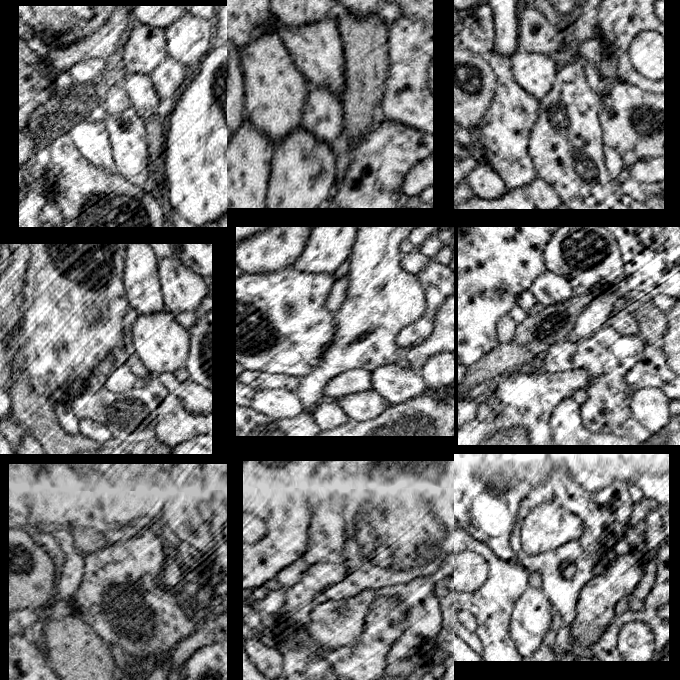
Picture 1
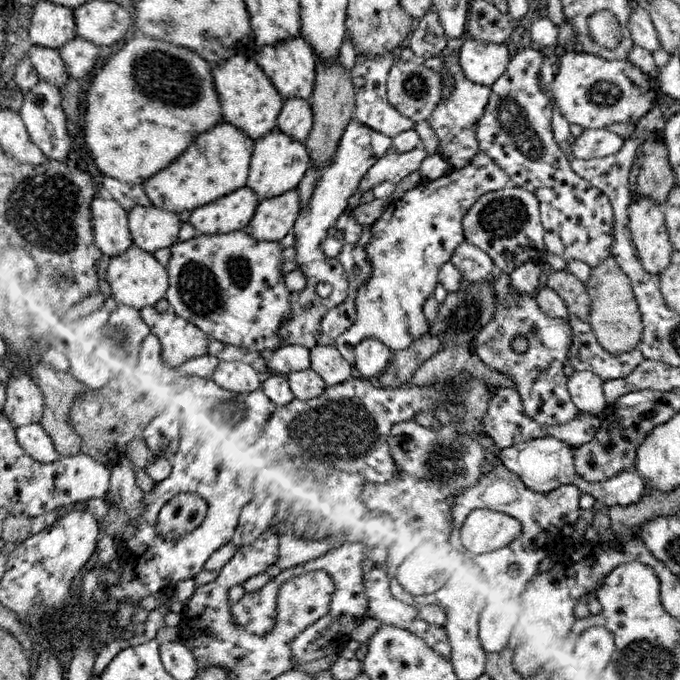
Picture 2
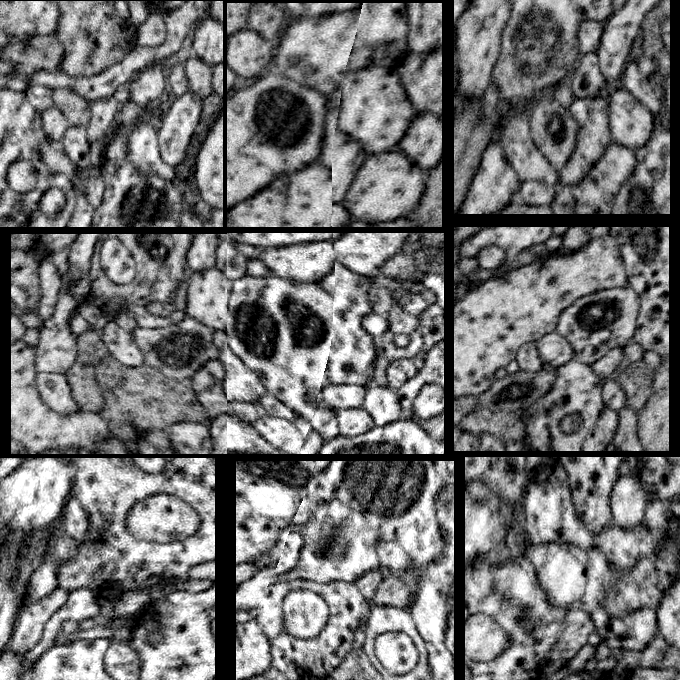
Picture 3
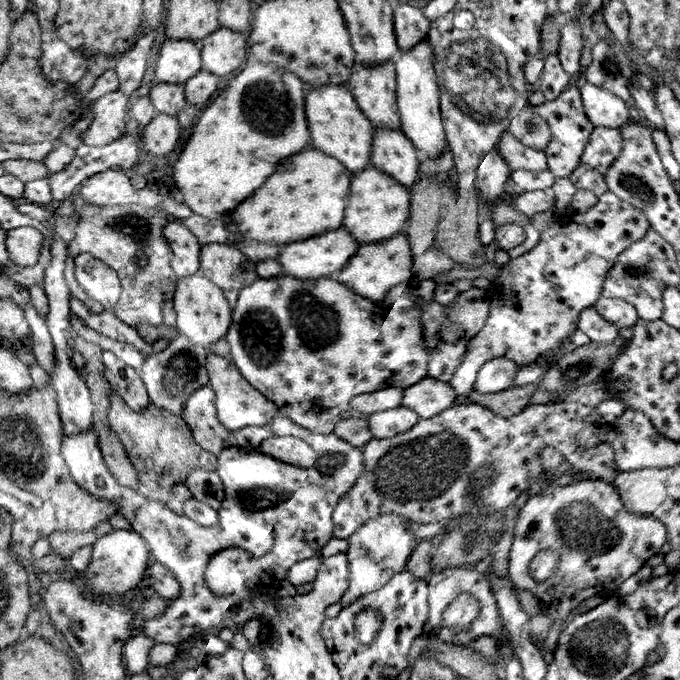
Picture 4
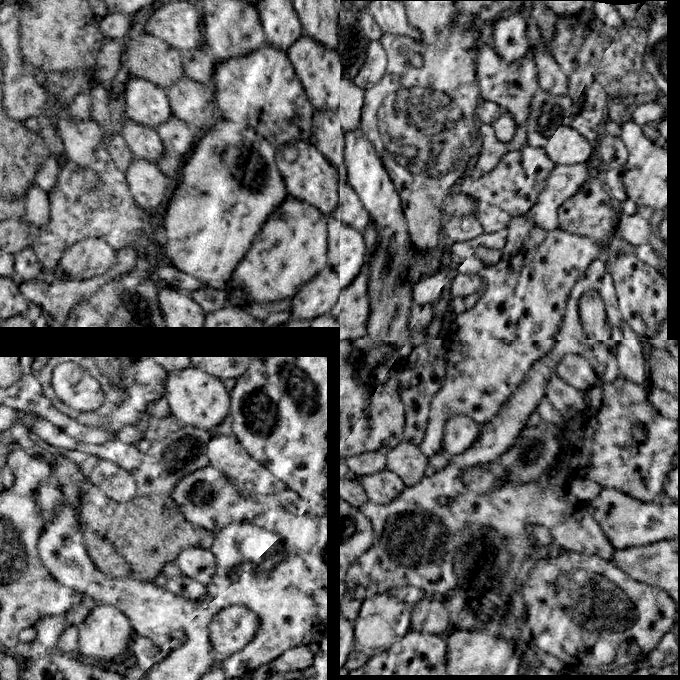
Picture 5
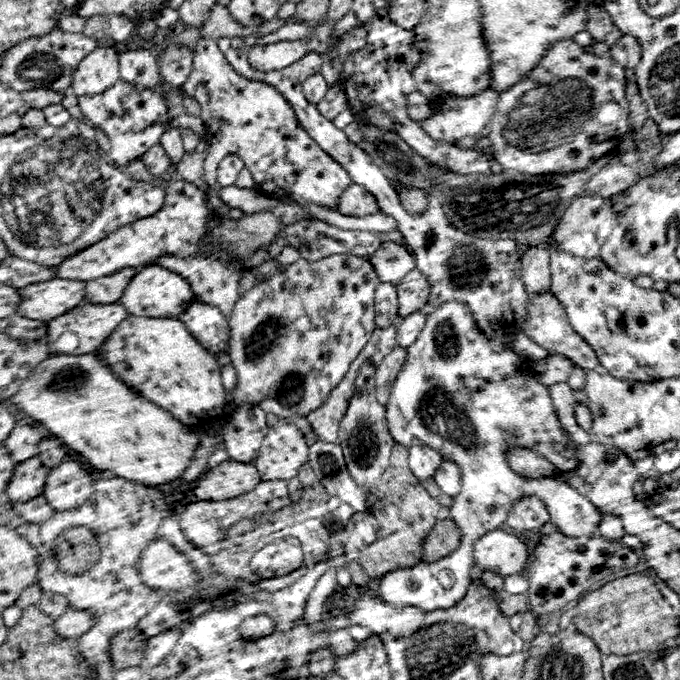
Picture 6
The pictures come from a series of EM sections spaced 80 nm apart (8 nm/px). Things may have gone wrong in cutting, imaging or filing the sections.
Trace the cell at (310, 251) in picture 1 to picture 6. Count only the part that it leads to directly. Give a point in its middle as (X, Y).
(210, 279)

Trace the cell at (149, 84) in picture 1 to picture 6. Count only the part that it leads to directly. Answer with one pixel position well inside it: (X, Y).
(28, 478)

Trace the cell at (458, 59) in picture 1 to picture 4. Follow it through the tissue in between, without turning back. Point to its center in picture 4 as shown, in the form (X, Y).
(530, 129)

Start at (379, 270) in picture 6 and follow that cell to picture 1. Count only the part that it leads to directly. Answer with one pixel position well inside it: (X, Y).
(400, 384)

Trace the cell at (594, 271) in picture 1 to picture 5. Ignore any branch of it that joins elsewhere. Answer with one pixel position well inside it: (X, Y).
(414, 539)

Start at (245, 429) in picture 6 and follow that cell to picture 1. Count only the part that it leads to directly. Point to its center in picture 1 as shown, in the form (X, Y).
(181, 289)

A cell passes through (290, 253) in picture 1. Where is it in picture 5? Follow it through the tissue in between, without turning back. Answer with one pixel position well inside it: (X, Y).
(318, 298)

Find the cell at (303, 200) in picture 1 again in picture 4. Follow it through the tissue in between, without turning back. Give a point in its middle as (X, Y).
(379, 205)

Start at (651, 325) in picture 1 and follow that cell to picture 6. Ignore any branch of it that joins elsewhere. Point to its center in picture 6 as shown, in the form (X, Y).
(311, 9)

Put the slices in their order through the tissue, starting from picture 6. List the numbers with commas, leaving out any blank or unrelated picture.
6, 5, 4, 3, 2, 1

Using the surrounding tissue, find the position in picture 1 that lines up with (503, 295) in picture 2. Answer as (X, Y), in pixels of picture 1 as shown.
(579, 319)

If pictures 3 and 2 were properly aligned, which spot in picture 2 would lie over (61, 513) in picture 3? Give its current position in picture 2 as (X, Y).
(90, 550)

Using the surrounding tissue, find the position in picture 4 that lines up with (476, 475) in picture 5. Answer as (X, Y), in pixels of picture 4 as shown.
(504, 404)

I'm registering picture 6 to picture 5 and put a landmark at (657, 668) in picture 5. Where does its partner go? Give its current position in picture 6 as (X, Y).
(638, 60)

